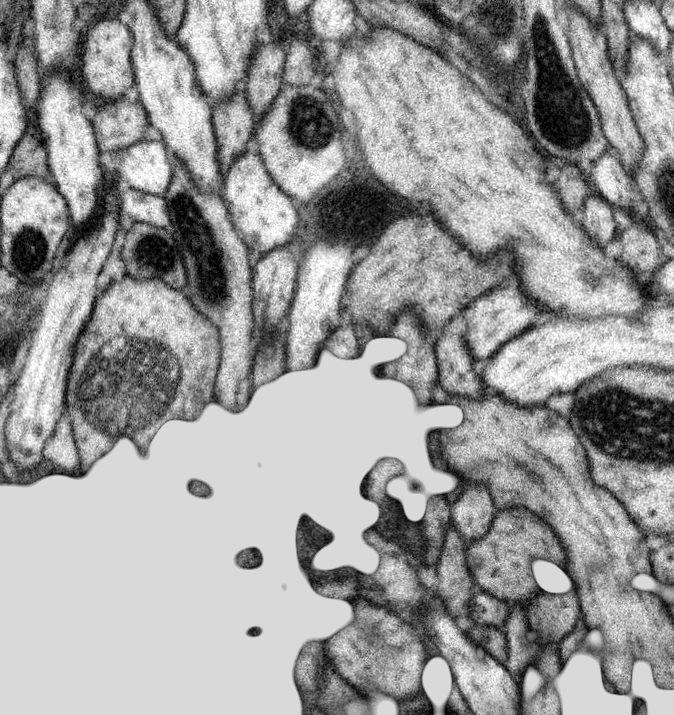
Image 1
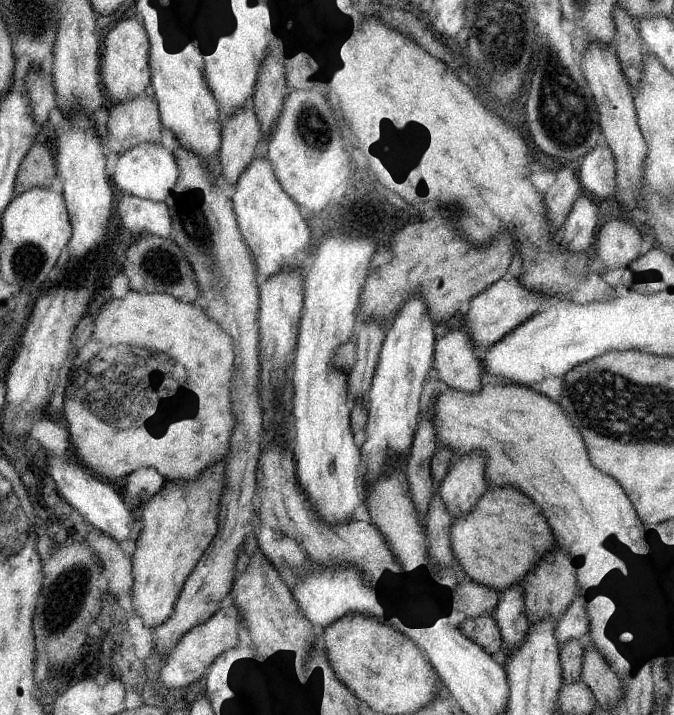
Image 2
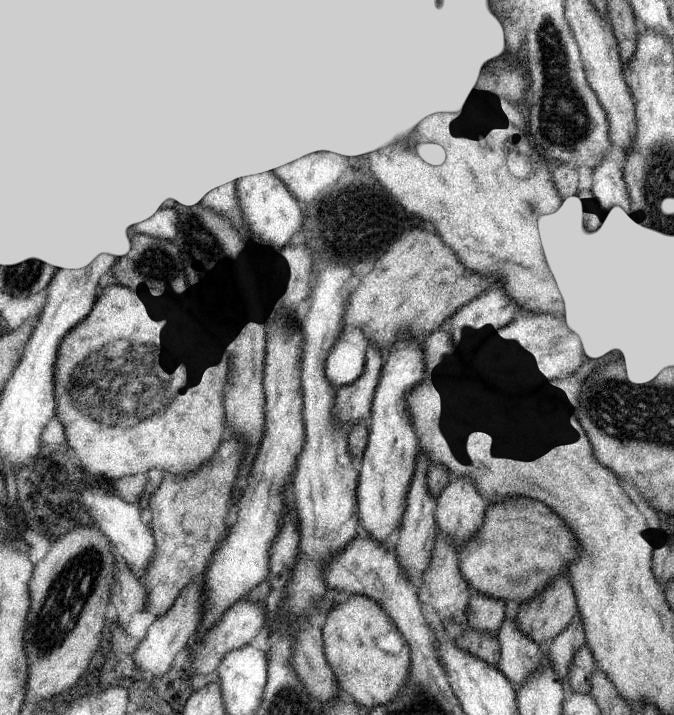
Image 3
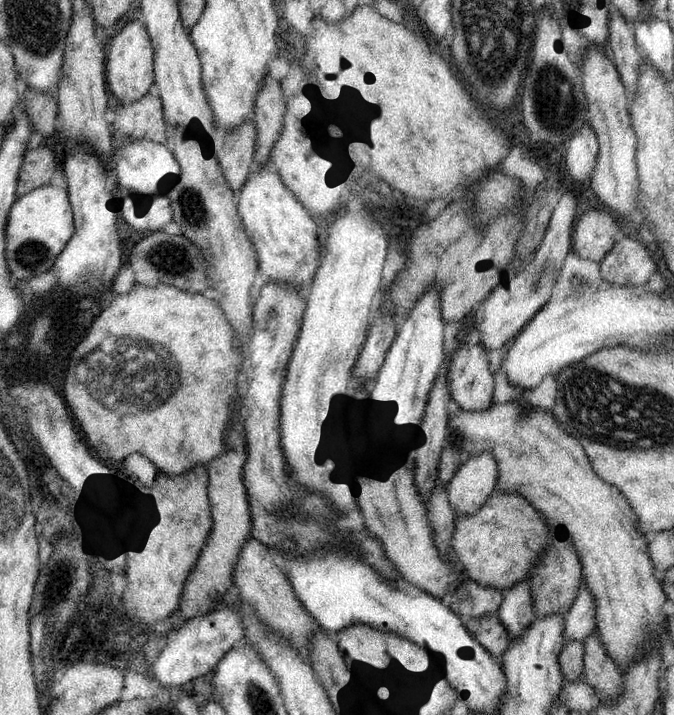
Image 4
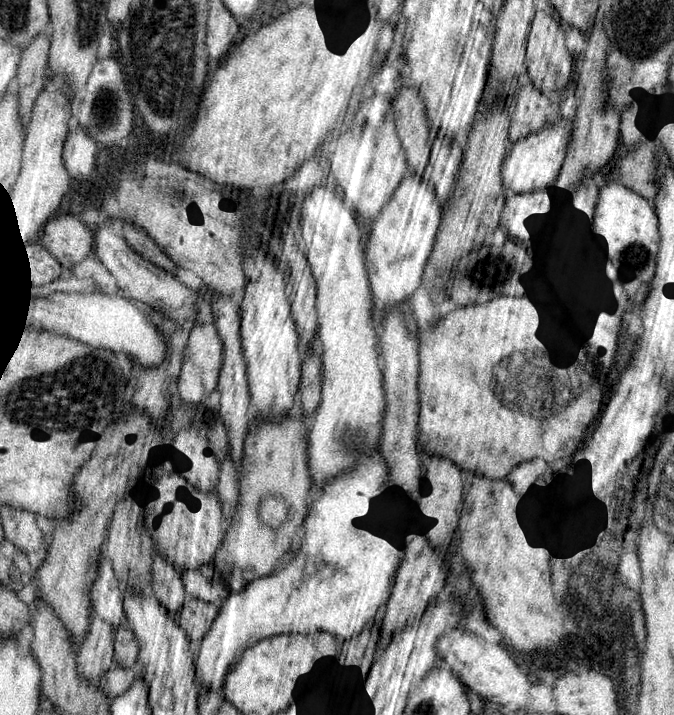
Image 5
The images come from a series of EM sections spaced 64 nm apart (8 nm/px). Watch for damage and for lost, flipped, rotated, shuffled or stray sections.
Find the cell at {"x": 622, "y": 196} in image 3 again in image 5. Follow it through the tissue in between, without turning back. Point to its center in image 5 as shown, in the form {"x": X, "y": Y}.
{"x": 79, "y": 153}

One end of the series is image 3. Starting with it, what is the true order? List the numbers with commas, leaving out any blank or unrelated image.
3, 1, 2, 4, 5

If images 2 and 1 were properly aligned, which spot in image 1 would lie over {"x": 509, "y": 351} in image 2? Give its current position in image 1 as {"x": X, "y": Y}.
{"x": 518, "y": 362}

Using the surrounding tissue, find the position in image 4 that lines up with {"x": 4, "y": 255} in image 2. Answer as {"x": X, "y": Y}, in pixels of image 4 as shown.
{"x": 5, "y": 252}

